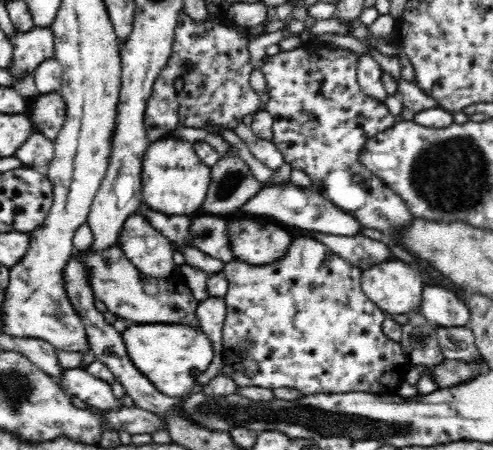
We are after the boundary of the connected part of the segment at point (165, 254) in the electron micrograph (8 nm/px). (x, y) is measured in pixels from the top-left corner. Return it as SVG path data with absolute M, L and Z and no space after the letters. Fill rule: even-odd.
M138 211L124 222L119 244L126 258L142 273L152 278L164 278L176 270L172 259L172 242L158 232Z

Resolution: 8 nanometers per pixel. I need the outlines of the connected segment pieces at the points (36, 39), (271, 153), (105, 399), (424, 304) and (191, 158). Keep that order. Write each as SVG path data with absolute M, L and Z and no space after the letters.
M35 27L34 31L28 33L18 32L10 40L14 51L8 72L13 77L14 85L24 76L32 76L42 61L55 56L54 34L50 27Z
M244 122L237 124L233 131L248 146L250 153L268 168L276 170L285 163L284 156L278 147L273 142L259 139Z
M86 368L65 369L59 379L60 388L69 396L76 396L99 410L116 408L120 402L112 393L111 384L92 376Z
M426 285L420 303L422 316L438 327L466 327L470 318L470 309L457 297L454 291L448 291L440 285Z
M167 136L151 144L142 169L143 201L153 211L165 215L198 216L211 181L211 167L203 164L192 143Z

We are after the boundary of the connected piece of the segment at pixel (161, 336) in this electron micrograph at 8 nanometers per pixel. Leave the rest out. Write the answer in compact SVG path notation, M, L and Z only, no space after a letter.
M129 322L128 328L121 333L128 357L140 374L148 377L154 386L166 396L182 397L188 394L198 375L214 360L212 341L202 329L186 324L140 324Z

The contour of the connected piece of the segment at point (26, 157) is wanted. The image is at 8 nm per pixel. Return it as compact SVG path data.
M34 130L27 142L16 152L15 158L22 161L24 166L43 170L55 156L53 142Z

